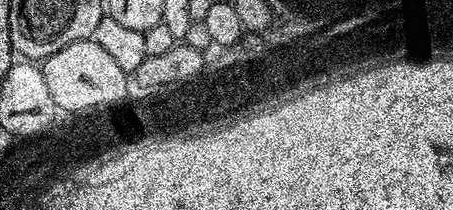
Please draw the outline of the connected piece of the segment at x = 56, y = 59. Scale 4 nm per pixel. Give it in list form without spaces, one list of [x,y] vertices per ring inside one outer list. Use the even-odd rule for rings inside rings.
[[[93,39],[69,43],[69,47],[61,47],[61,51],[45,58],[41,68],[45,75],[45,84],[49,87],[49,95],[53,95],[56,110],[62,111],[64,114],[69,111],[87,110],[89,105],[107,105],[107,101],[116,101],[117,97],[128,100],[128,74],[123,73],[121,67],[117,67],[117,63],[103,48],[97,47],[97,43]]]

